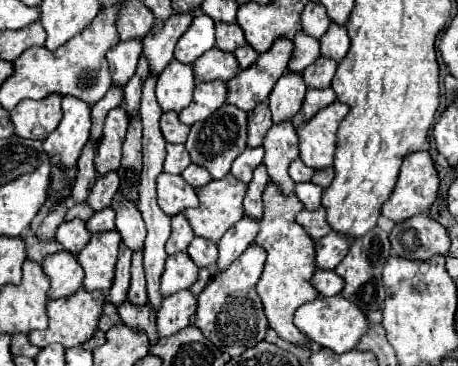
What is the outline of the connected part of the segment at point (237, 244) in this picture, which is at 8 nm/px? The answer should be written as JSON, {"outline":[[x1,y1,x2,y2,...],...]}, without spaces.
{"outline":[[245,215,241,221,237,221,217,243,219,247,219,259,217,259,217,267,219,271,223,271,225,267,229,267,257,237,261,219,249,219,249,215]]}

